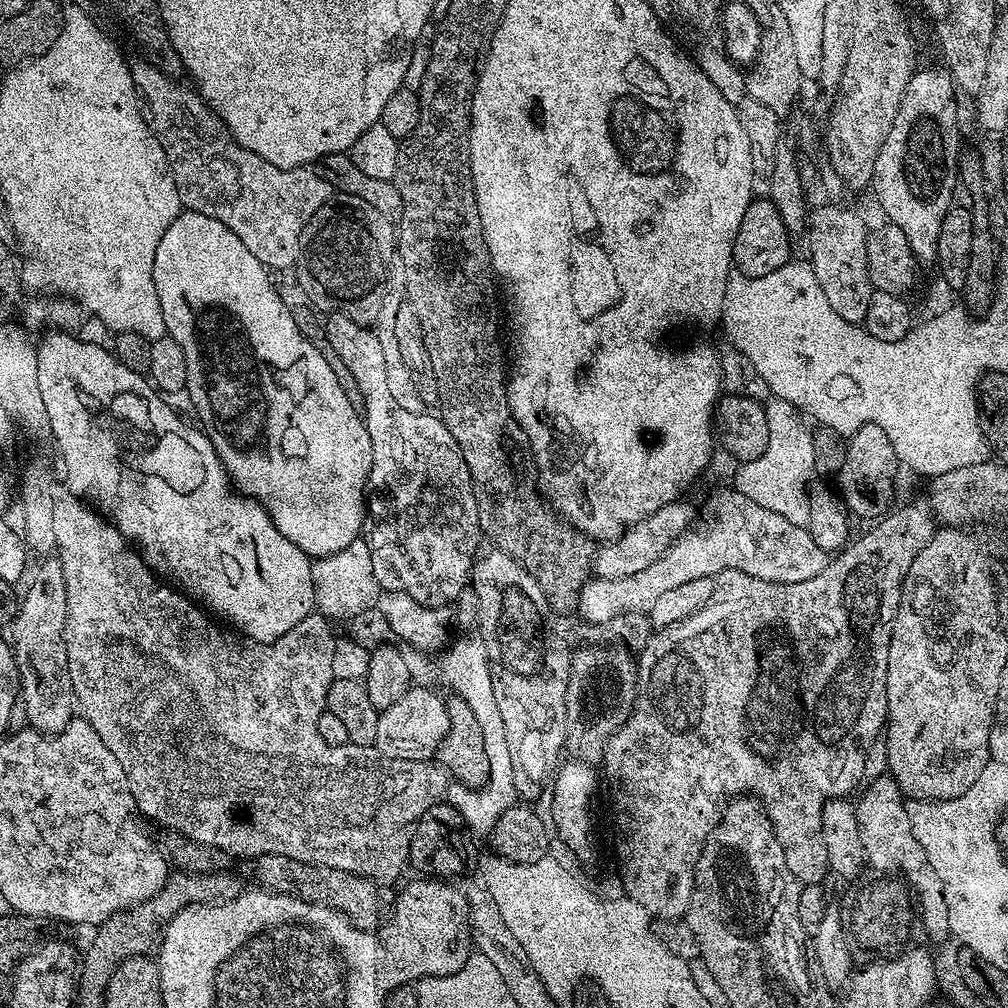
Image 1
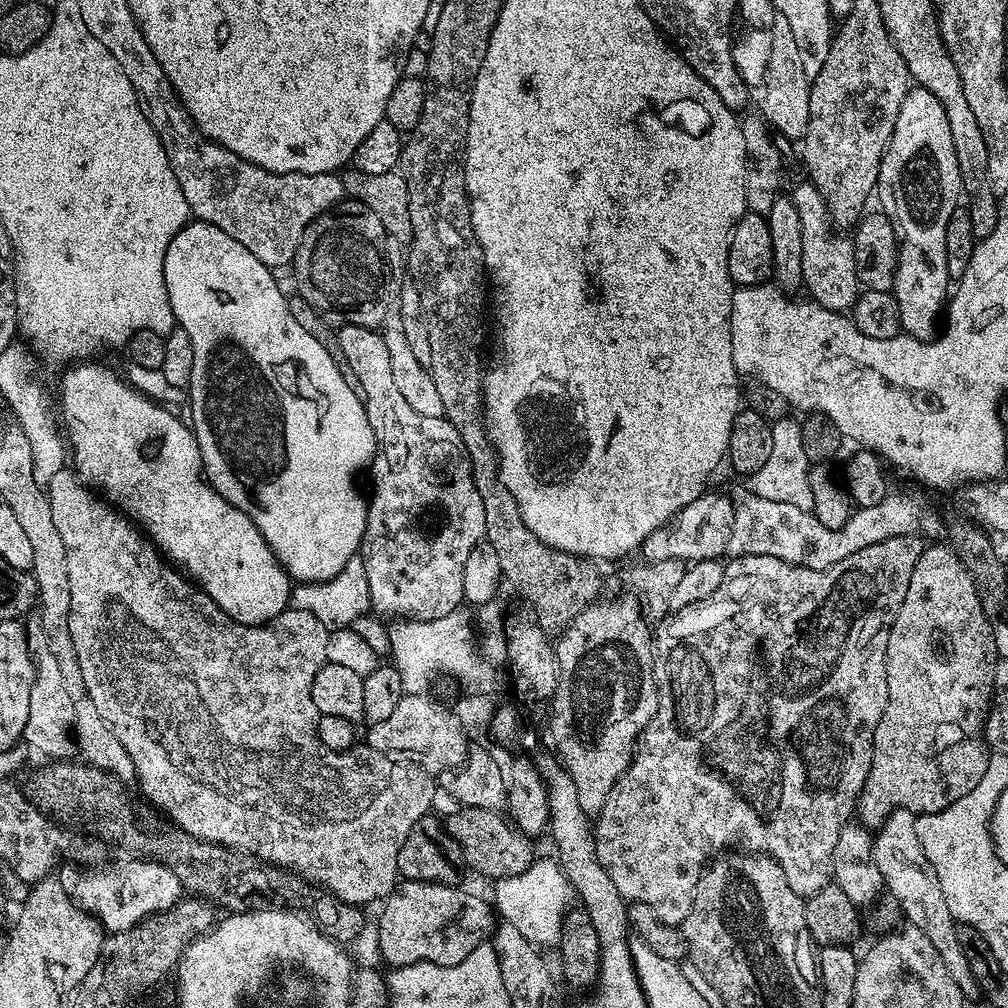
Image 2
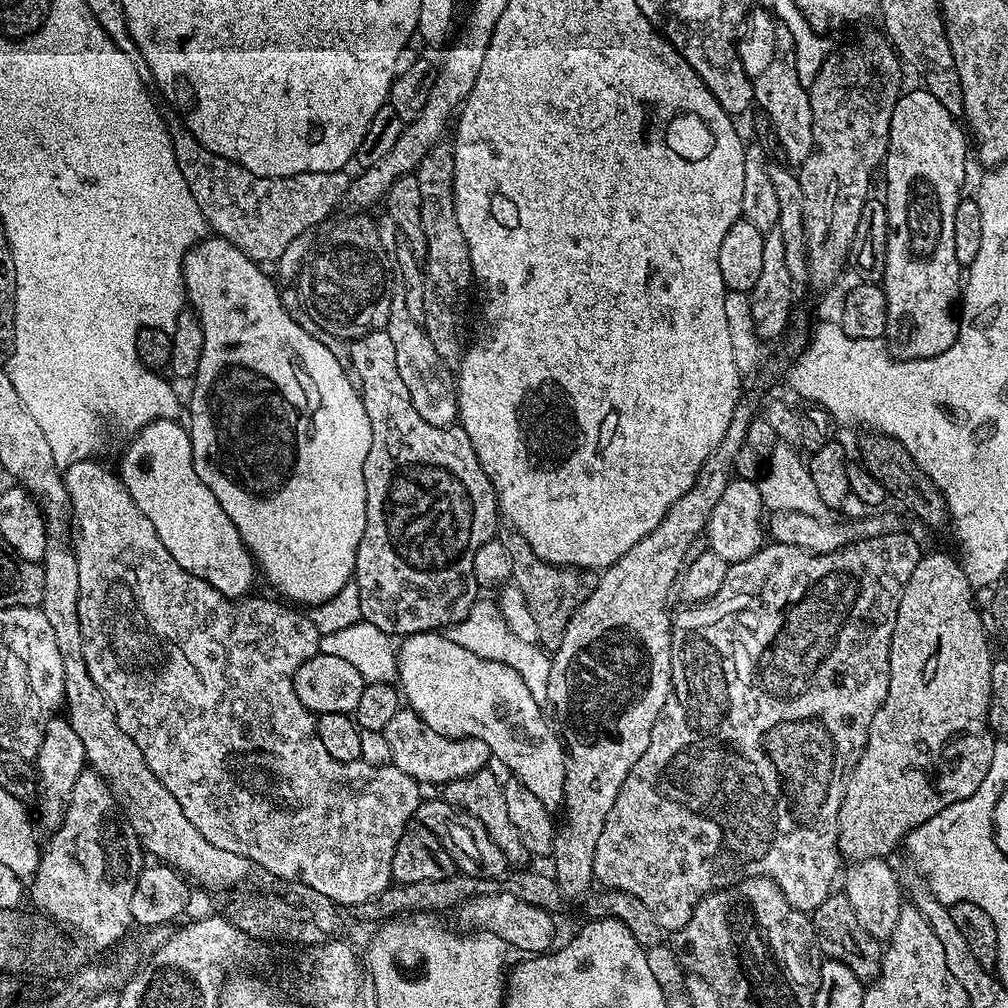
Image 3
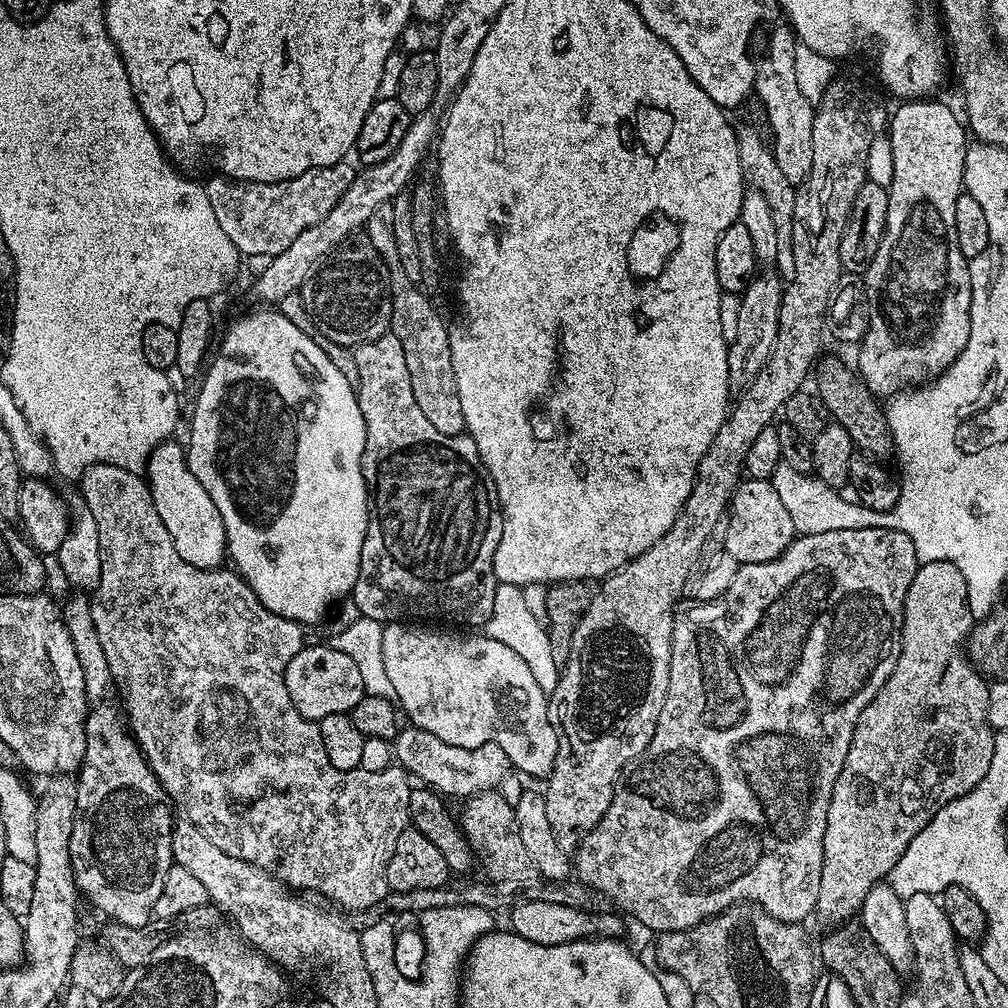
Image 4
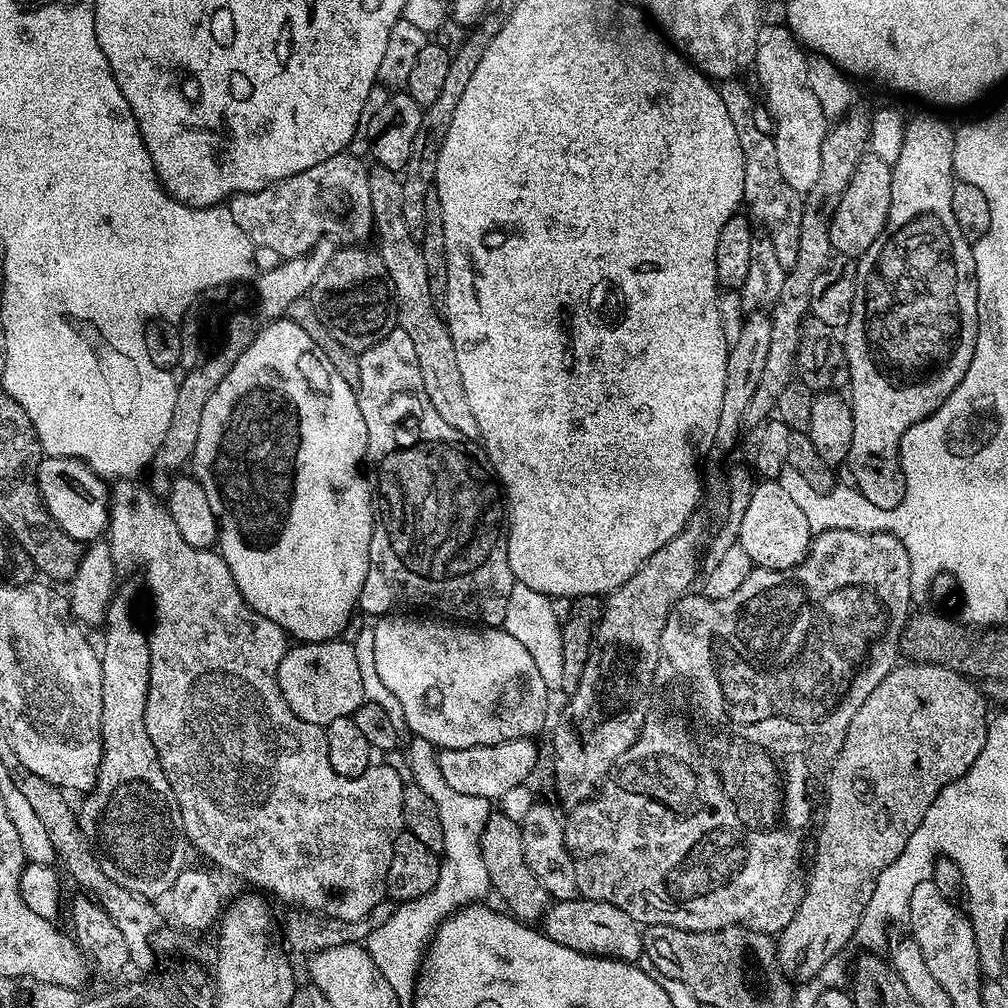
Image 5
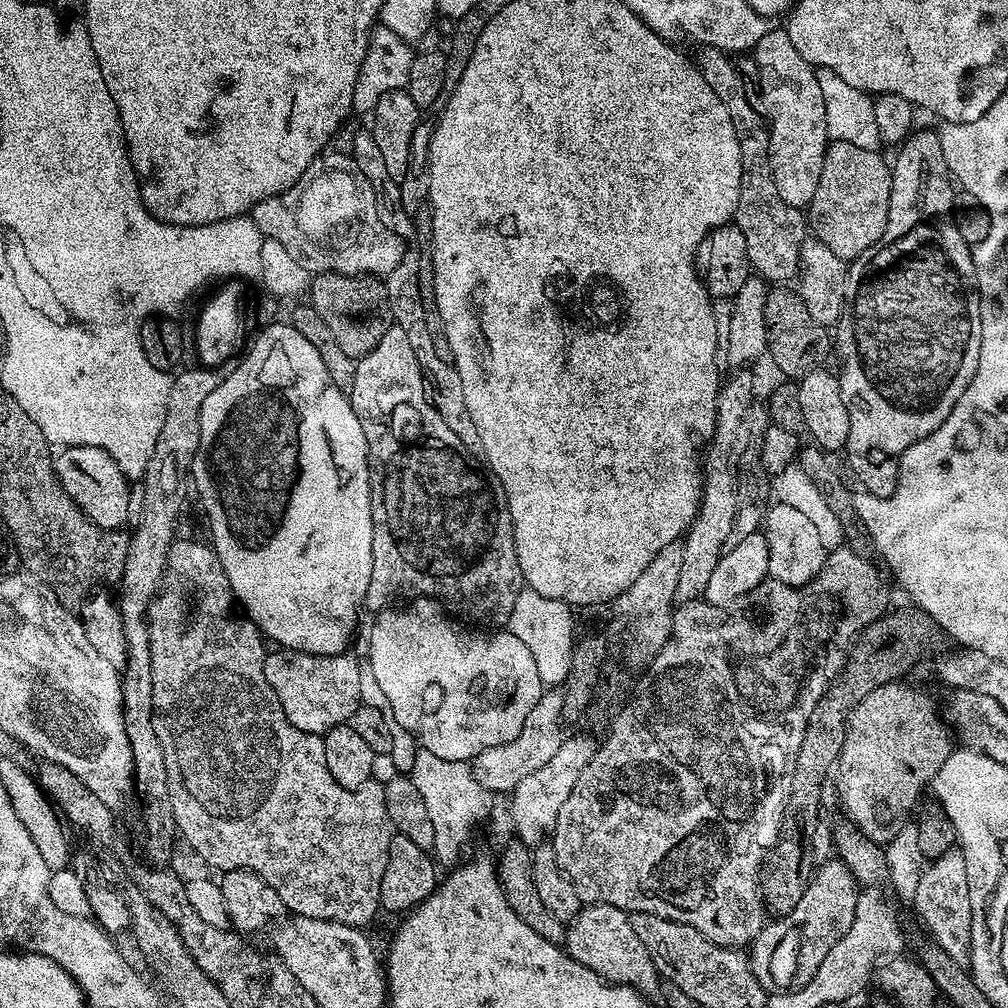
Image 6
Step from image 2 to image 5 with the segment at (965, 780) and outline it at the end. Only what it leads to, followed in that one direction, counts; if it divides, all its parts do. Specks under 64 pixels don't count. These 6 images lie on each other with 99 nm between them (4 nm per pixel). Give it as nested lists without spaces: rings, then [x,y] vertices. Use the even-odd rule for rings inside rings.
[[[904,662],[893,668],[890,674],[886,674],[886,678],[882,678],[882,682],[878,682],[878,686],[874,686],[870,698],[866,698],[866,702],[862,702],[862,706],[858,706],[858,714],[854,714],[854,722],[850,722],[850,726],[846,730],[846,738],[842,742],[840,755],[832,763],[832,767],[827,769],[827,804],[823,808],[824,820],[818,825],[820,833],[816,836],[817,852],[816,857],[812,860],[812,868],[810,864],[810,871],[806,876],[807,884],[804,889],[804,897],[794,914],[794,918],[790,918],[790,926],[786,926],[780,931],[776,940],[776,956],[780,959],[781,970],[784,971],[789,980],[803,982],[814,978],[818,974],[818,970],[822,970],[822,966],[825,966],[828,959],[841,955],[844,952],[843,948],[848,943],[853,943],[860,916],[866,910],[867,903],[870,902],[879,874],[902,853],[910,834],[913,834],[914,828],[922,822],[926,810],[930,810],[930,806],[939,792],[947,784],[957,780],[959,776],[964,776],[966,770],[970,770],[970,766],[974,766],[978,754],[982,754],[988,741],[989,701],[986,699],[985,693],[981,689],[980,693],[975,687],[979,688],[969,677],[958,674],[946,666]]]

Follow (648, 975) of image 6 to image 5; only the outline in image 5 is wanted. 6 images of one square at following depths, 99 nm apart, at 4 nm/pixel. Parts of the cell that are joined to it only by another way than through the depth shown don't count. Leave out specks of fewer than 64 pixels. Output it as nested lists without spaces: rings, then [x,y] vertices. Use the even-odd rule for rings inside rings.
[[[583,898],[555,901],[544,913],[542,931],[554,942],[591,956],[611,956],[614,960],[636,962],[644,951],[641,925],[632,920],[626,910],[610,906],[610,902]]]

